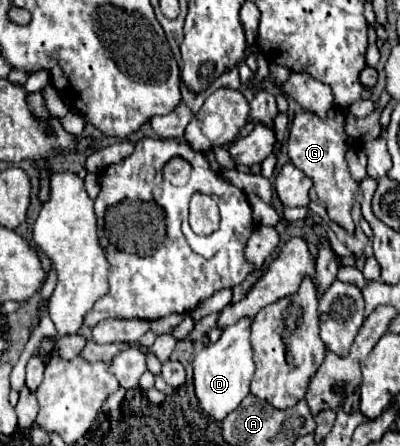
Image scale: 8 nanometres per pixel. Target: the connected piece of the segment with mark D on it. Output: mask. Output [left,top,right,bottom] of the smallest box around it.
[194,317,254,421]

